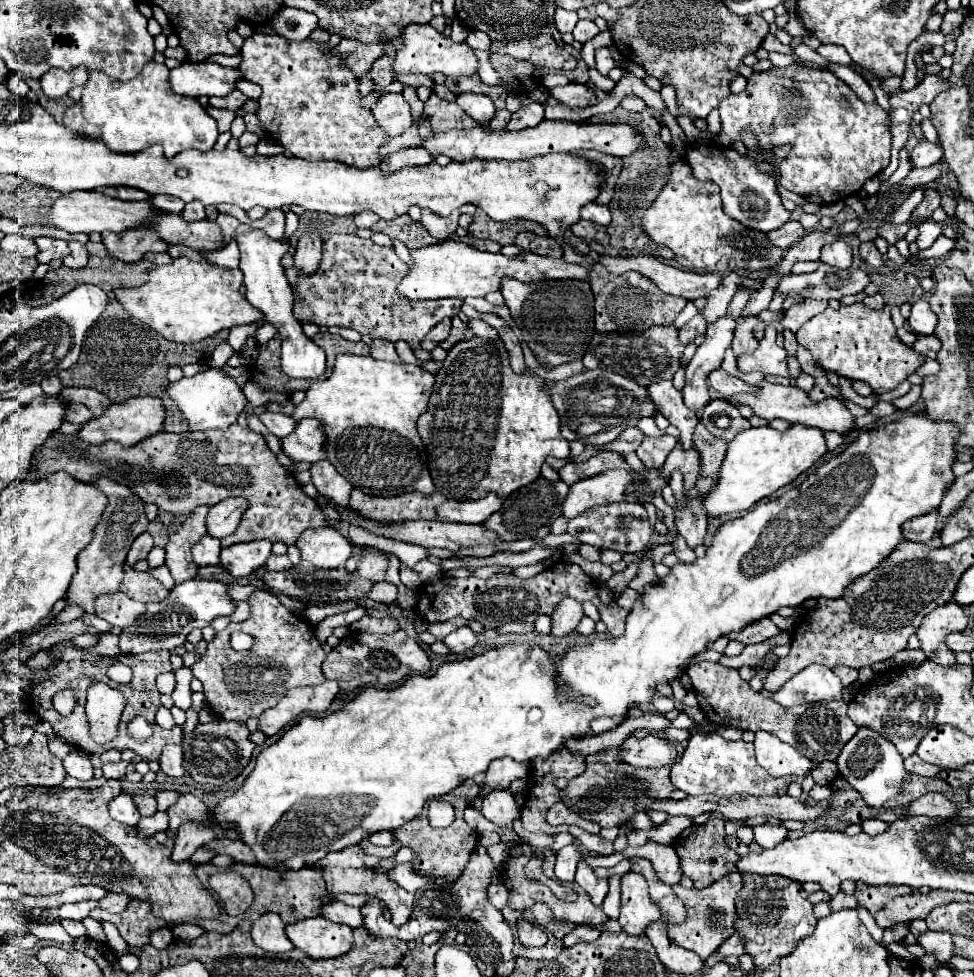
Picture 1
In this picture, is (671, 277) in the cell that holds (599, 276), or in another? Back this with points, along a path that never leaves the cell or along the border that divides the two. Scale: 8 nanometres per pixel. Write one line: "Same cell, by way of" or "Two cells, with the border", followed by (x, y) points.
Two cells, with the border (600, 261), (600, 264), (603, 264), (614, 274), (620, 275), (629, 271), (640, 272), (640, 274), (652, 279), (652, 282), (662, 292), (679, 296)

